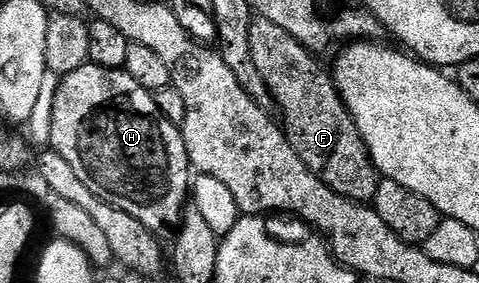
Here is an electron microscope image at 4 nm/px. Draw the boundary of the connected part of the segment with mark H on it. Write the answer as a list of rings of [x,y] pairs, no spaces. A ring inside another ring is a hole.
[[[87,64],[76,68],[76,72],[61,75],[60,81],[55,85],[55,99],[52,101],[51,138],[49,145],[56,152],[60,152],[60,156],[64,156],[64,160],[68,160],[68,165],[78,173],[81,182],[88,187],[88,192],[96,192],[96,196],[100,196],[100,200],[120,208],[120,212],[128,212],[128,216],[140,220],[140,224],[144,224],[144,228],[148,228],[156,235],[165,236],[166,233],[169,235],[171,232],[177,231],[178,227],[181,226],[182,209],[185,208],[188,195],[192,190],[192,167],[190,157],[186,151],[186,145],[182,139],[182,131],[179,127],[172,125],[162,115],[154,99],[154,94],[149,90],[140,88],[140,84],[136,84],[136,80],[132,80],[132,76],[128,76],[125,69],[109,70],[108,68],[100,68],[93,64]]]

